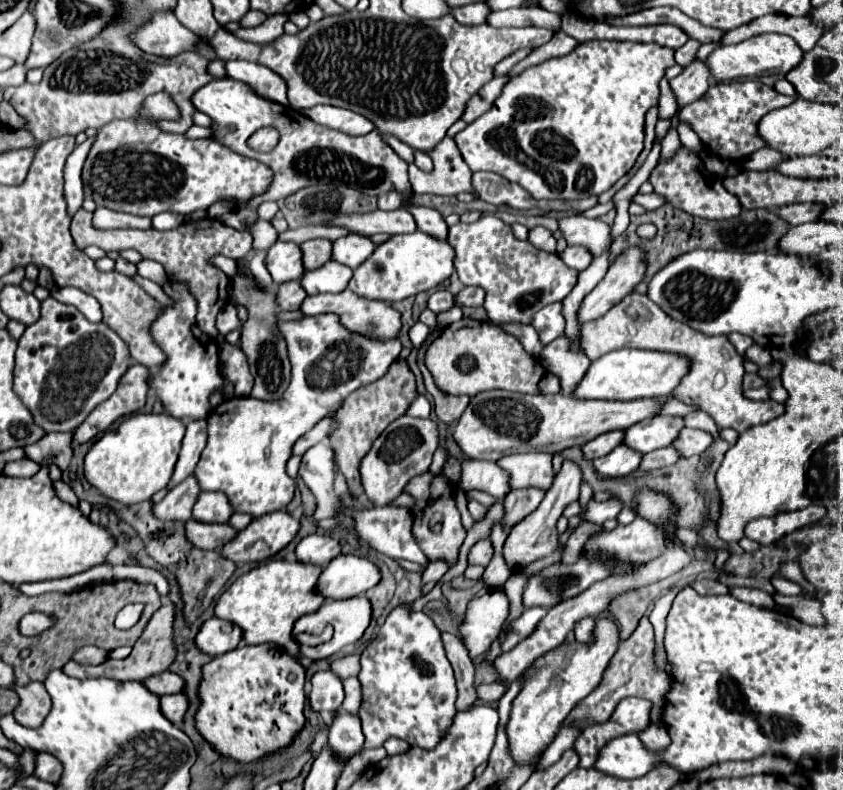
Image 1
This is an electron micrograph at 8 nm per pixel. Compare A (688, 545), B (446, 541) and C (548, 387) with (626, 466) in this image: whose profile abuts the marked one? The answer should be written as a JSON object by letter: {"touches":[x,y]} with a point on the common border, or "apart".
{"A":"apart","B":"apart","C":"apart"}

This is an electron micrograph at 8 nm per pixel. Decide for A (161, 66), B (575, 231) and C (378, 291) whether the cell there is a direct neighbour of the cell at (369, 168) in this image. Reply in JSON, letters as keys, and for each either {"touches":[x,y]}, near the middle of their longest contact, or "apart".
{"A":{"touches":[199,89]},"B":"apart","C":{"touches":[431,235]}}

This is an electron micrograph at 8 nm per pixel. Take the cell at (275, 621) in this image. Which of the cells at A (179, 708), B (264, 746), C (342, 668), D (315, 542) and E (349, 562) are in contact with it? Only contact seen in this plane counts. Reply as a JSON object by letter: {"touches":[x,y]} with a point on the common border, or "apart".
{"A":"apart","B":{"touches":[272,644]},"C":"apart","D":{"touches":[310,563]},"E":{"touches":[316,586]}}

